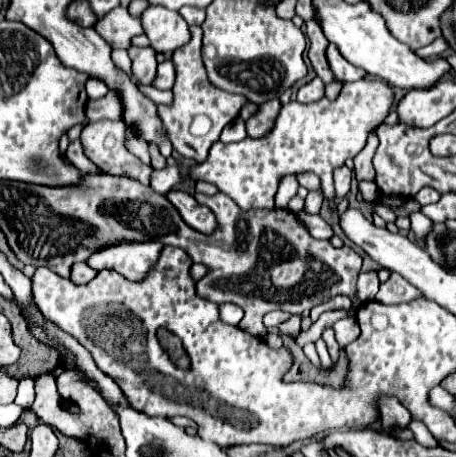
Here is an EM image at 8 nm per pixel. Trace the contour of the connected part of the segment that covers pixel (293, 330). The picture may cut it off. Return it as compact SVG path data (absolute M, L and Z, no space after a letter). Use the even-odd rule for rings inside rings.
M291 315L287 321L283 321L281 325L277 325L281 335L289 335L289 337L299 337L301 335L301 317L299 315Z

